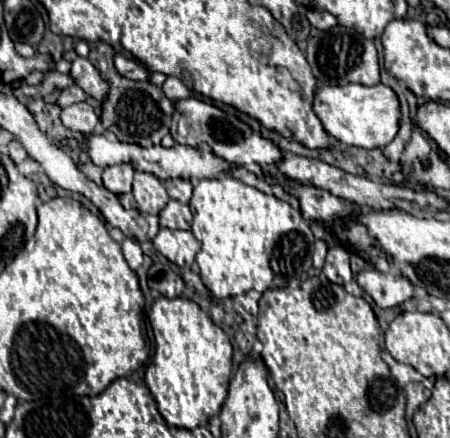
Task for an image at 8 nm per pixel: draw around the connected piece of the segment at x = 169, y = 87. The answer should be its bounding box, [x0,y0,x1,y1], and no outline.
[161,77,193,101]

